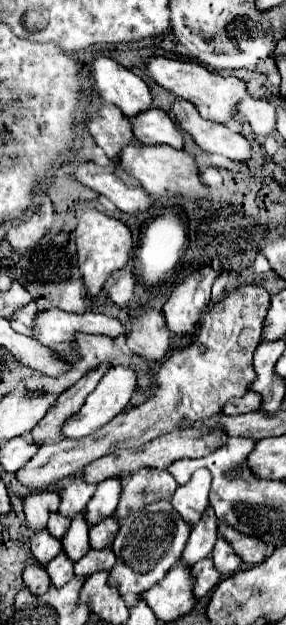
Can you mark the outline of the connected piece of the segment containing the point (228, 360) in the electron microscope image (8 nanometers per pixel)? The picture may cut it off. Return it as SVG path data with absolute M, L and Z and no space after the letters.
M242 286L232 290L226 300L218 302L208 314L204 314L204 322L188 344L172 352L170 358L160 364L154 374L152 394L144 404L126 410L126 414L118 414L112 422L108 422L108 426L88 438L64 438L60 442L40 446L40 450L16 472L18 484L26 486L28 492L42 492L62 478L76 476L84 466L96 458L112 454L114 450L138 448L160 434L180 430L184 420L196 422L220 414L222 406L232 398L244 396L248 392L248 384L256 378L252 354L260 344L268 308L270 294L262 286Z

